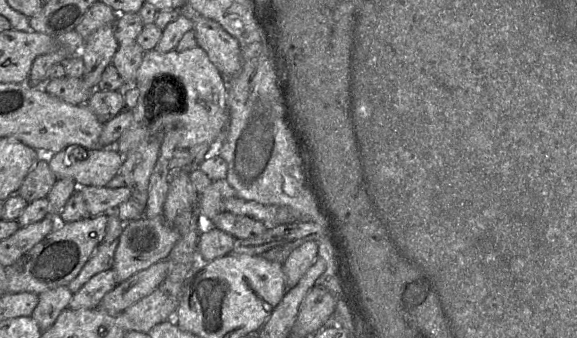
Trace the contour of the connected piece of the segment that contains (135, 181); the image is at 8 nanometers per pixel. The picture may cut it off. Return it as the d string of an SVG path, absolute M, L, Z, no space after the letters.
M156 128L147 144L141 144L123 156L120 174L132 193L132 199L145 206L148 200L150 177L160 153L164 135L164 132Z

